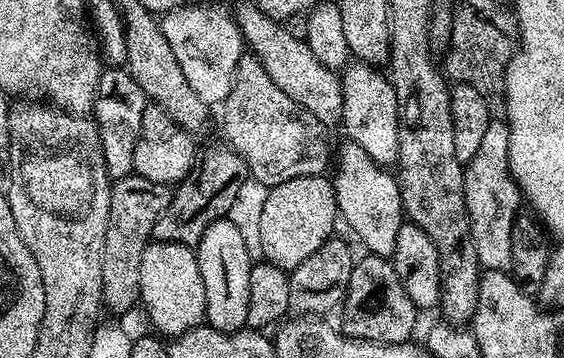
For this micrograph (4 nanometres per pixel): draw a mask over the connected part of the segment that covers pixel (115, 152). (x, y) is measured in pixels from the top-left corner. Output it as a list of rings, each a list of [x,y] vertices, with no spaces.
[[[108,66],[101,71],[94,119],[96,129],[100,131],[102,158],[106,158],[106,170],[113,181],[133,175],[134,146],[138,146],[138,130],[142,130],[142,110],[146,110],[149,102],[142,86],[134,82],[127,67]]]

